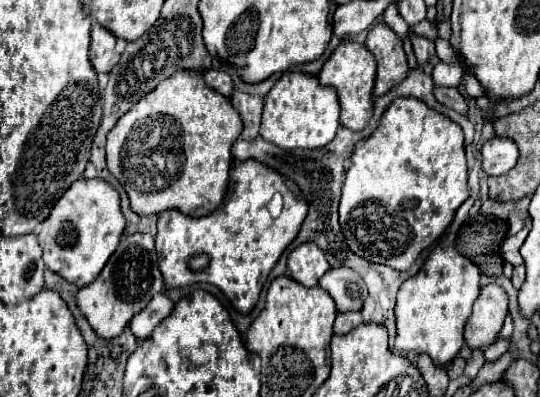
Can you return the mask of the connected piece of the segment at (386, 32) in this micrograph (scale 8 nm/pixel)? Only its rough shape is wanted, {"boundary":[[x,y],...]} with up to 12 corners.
{"boundary":[[377,23],[365,45],[377,59],[373,95],[381,97],[407,77],[403,41]]}

